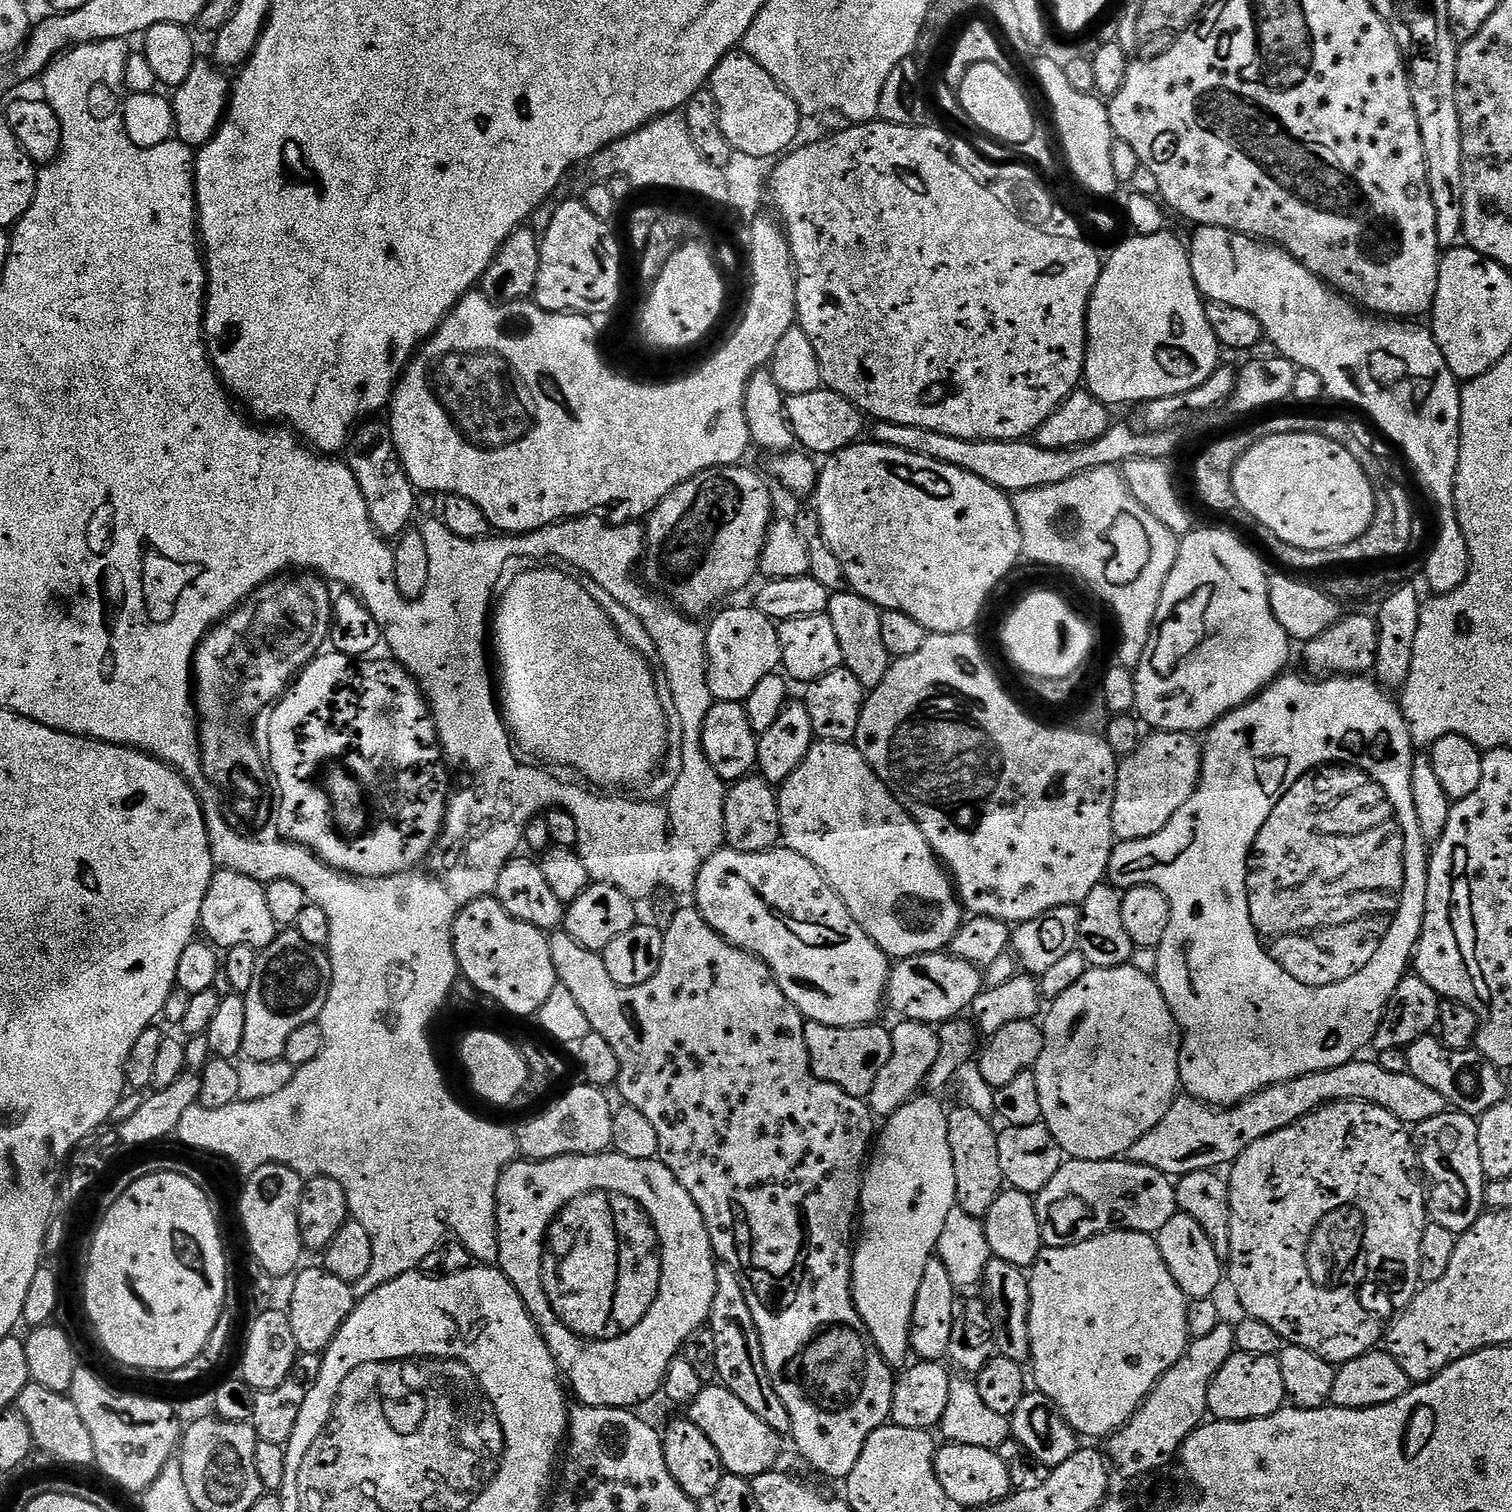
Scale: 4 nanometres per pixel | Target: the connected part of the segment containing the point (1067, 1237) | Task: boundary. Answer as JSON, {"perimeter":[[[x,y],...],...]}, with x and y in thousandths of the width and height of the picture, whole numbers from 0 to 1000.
{"perimeter":[[[745,766],[737,767],[704,767],[703,771],[692,782],[692,784],[685,789],[684,794],[687,811],[690,822],[694,825],[704,825],[731,815],[758,815],[767,816],[769,811],[774,808],[779,800],[778,798],[778,784],[773,778],[763,776],[761,771],[749,770]]]}

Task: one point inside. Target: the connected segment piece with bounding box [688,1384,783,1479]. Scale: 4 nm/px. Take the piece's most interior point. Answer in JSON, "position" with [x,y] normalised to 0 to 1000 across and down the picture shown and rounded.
{"position":[494,956]}

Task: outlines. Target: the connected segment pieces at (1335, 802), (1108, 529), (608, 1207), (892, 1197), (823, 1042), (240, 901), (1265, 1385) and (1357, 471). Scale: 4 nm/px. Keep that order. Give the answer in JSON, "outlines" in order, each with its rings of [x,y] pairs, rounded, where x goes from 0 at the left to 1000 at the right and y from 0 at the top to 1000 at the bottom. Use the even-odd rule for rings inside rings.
{"outlines":[[[[847,446],[845,447],[844,450],[835,455],[829,463],[817,468],[815,471],[812,471],[806,478],[798,482],[798,486],[795,489],[795,509],[794,510],[794,517],[790,522],[788,527],[784,530],[784,533],[782,533],[779,536],[779,538],[776,538],[776,541],[774,541],[774,544],[771,544],[765,553],[761,554],[755,554],[755,556],[742,556],[736,560],[734,565],[734,570],[733,571],[732,584],[739,585],[740,584],[739,579],[743,579],[744,585],[760,585],[769,589],[771,591],[771,594],[775,596],[775,611],[771,615],[771,620],[769,620],[767,626],[765,628],[766,631],[766,639],[765,640],[765,651],[769,655],[769,657],[771,660],[771,663],[774,665],[774,668],[778,674],[778,678],[780,679],[782,687],[780,689],[780,720],[785,724],[793,728],[795,730],[798,730],[802,733],[813,733],[816,730],[820,730],[823,728],[831,724],[835,720],[839,720],[841,717],[851,717],[853,714],[857,714],[859,712],[864,710],[869,710],[874,708],[880,708],[882,705],[888,705],[892,704],[894,701],[897,700],[900,698],[899,696],[902,692],[907,691],[910,687],[910,682],[915,673],[917,665],[919,663],[919,660],[922,657],[922,655],[925,652],[925,649],[927,649],[930,644],[932,642],[933,638],[935,635],[937,629],[937,624],[939,622],[939,616],[942,612],[942,603],[943,602],[943,589],[944,588],[944,570],[946,568],[945,562],[943,560],[943,556],[940,549],[938,546],[938,538],[935,536],[935,525],[934,524],[934,503],[935,502],[935,493],[934,486],[930,480],[929,474],[926,472],[926,466],[923,462],[921,463],[917,457],[910,452],[909,449],[905,448],[902,446],[882,446],[878,448],[866,448],[862,447],[852,447],[853,446]],[[902,519],[915,519],[915,521],[918,521],[918,526],[921,526],[921,532],[923,532],[923,537],[926,537],[926,545],[929,545],[929,550],[915,550],[914,546],[910,546],[909,549],[901,549],[900,550],[893,550],[893,554],[891,552],[872,552],[870,550],[870,545],[882,545],[885,541],[884,538],[888,538],[888,532],[886,529],[890,525],[896,525],[896,522],[898,524],[899,520]]],[[[737,309],[724,310],[697,321],[676,324],[669,329],[676,353],[677,367],[693,376],[714,378],[714,381],[735,401],[743,427],[738,431],[741,440],[753,439],[769,388],[778,371],[780,357],[746,324]]],[[[407,761],[396,762],[395,765],[370,765],[363,767],[342,767],[331,778],[328,788],[328,821],[331,823],[331,841],[337,845],[348,866],[356,877],[364,896],[368,899],[372,912],[381,920],[388,931],[420,932],[420,929],[429,926],[439,917],[439,909],[446,897],[450,896],[452,888],[468,876],[468,870],[474,855],[475,833],[471,827],[470,816],[459,792],[454,790],[451,782],[443,776],[436,767],[420,767],[409,765]]],[[[606,724],[601,729],[597,731],[592,737],[584,741],[585,747],[583,749],[581,747],[581,753],[576,760],[575,767],[571,773],[571,780],[569,784],[568,817],[563,829],[563,860],[566,862],[566,866],[570,872],[570,874],[573,874],[573,880],[575,880],[575,885],[578,885],[578,890],[581,890],[581,893],[587,902],[591,903],[597,903],[601,899],[600,897],[602,897],[603,891],[604,858],[607,858],[607,851],[610,851],[610,843],[612,843],[612,835],[615,835],[618,832],[619,822],[623,819],[623,811],[626,811],[626,806],[628,806],[630,799],[633,798],[631,766],[628,763],[628,755],[627,755],[627,735],[618,726],[611,724]]],[[[538,675],[534,675],[532,678],[532,686],[537,710],[544,716],[554,718],[560,724],[573,726],[581,709],[583,708],[583,705],[589,702],[590,696],[589,682],[587,679],[585,681],[583,678],[584,677],[577,676],[568,677],[564,680],[555,680]]],[[[146,575],[139,583],[139,589],[136,589],[136,594],[134,597],[132,614],[138,622],[144,628],[150,628],[155,626],[165,626],[170,628],[179,626],[181,623],[184,612],[179,604],[179,599],[176,597],[175,585],[168,581],[163,581],[163,578]]],[[[821,894],[815,895],[806,906],[799,920],[799,933],[806,939],[831,939],[850,931],[848,903],[843,897],[827,897]]],[[[851,286],[851,287],[843,287],[842,288],[834,288],[831,294],[827,295],[827,298],[824,298],[824,300],[821,300],[821,303],[816,308],[815,323],[817,327],[819,338],[826,339],[834,347],[833,349],[835,351],[842,352],[848,358],[853,358],[853,361],[858,361],[864,365],[886,362],[886,361],[890,361],[892,358],[896,358],[896,356],[901,356],[904,349],[907,348],[907,344],[909,341],[910,323],[901,311],[901,308],[898,308],[896,300],[893,300],[893,298],[885,295],[885,292],[880,292],[880,290],[874,290],[871,286]]]]}

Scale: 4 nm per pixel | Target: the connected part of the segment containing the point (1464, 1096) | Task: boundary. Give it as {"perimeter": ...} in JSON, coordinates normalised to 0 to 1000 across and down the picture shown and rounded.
{"perimeter":[[[945,684],[931,691],[930,696],[931,710],[942,718],[946,718],[950,724],[954,724],[962,735],[978,739],[983,734],[995,729],[993,707],[981,700],[978,696],[960,696],[949,685]]]}

